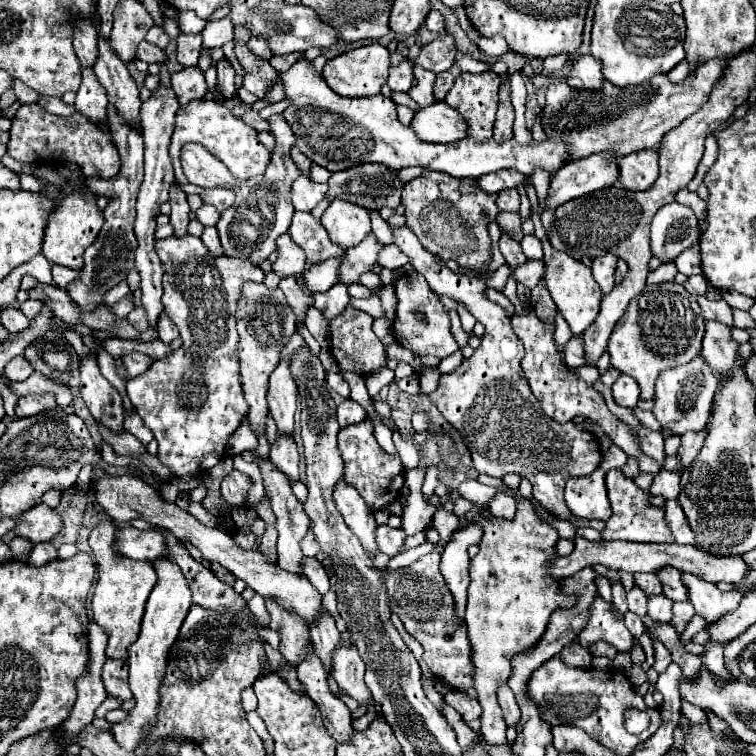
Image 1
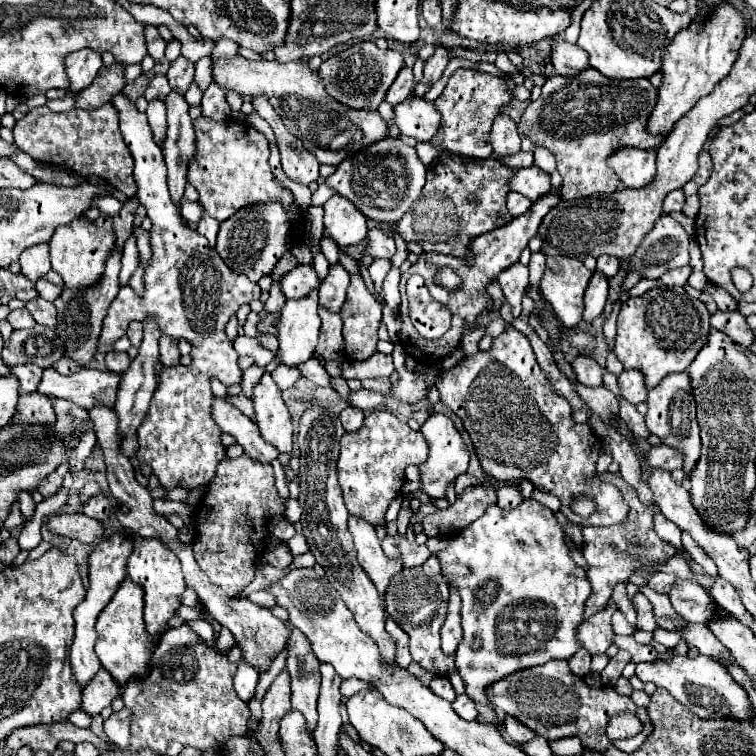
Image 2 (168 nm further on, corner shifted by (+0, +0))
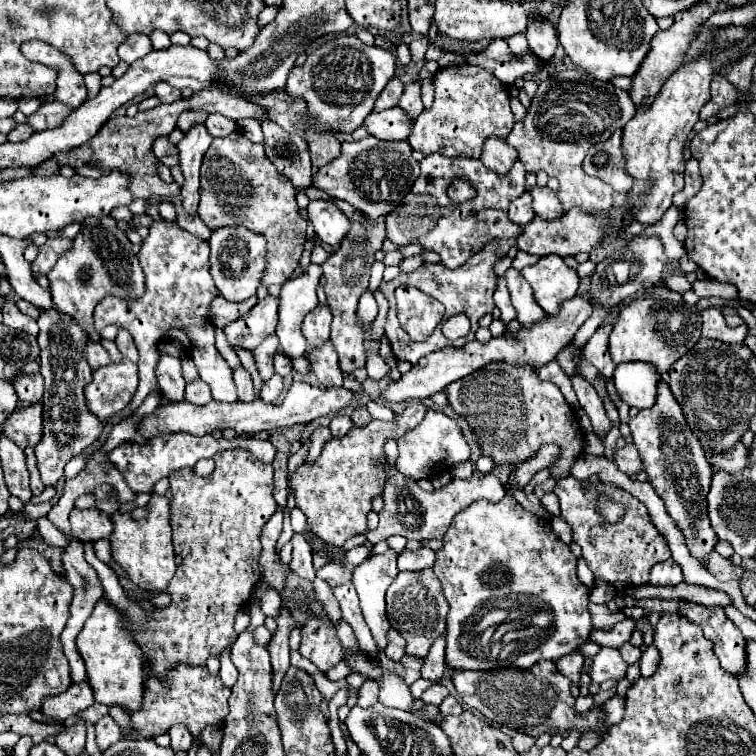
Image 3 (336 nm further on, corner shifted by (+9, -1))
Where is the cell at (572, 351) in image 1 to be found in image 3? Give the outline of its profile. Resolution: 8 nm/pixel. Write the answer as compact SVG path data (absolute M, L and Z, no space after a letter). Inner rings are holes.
M572 375L570 381L572 381L572 387L574 387L576 395L578 395L578 401L580 401L582 409L588 413L588 417L590 417L590 421L592 421L592 425L594 425L594 433L596 433L600 439L604 439L606 433L610 431L612 423L610 423L610 419L608 419L606 413L604 413L602 399L598 397L596 389L594 389L582 375Z

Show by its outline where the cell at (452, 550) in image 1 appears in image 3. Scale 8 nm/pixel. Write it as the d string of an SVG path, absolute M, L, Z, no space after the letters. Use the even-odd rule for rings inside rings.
M442 633L430 647L430 653L424 657L422 677L430 681L438 681L444 675L446 663L444 663L444 651L446 651L446 633Z

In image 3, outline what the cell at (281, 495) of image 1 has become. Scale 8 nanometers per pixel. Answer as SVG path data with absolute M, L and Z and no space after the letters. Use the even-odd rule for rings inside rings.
M194 381L186 383L186 401L194 405L206 405L212 401L212 395L208 391L208 385L204 381Z

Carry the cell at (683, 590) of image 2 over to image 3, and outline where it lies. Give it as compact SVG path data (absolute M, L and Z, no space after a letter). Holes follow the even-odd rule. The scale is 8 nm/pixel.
M680 601L678 611L690 623L702 627L704 637L714 643L714 655L720 659L720 665L726 671L734 675L740 675L744 671L746 639L740 629L726 617L724 607L706 607L692 601Z

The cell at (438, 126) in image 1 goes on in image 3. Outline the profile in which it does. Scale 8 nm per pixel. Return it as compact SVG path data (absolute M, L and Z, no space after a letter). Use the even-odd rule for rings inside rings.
M390 107L380 113L370 113L364 121L370 135L384 141L406 141L412 133L414 121L402 107Z

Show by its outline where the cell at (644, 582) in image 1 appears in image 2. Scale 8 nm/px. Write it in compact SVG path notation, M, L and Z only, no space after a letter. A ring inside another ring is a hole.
M657 572L655 576L651 576L651 578L649 578L649 588L653 588L653 590L657 590L657 592L667 594L667 592L671 590L671 586L673 586L673 582L675 582L675 580L677 580L677 576L675 576L675 574Z

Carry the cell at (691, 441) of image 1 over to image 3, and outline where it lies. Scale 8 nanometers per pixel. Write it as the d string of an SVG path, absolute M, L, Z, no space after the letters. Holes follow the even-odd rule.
M626 445L626 447L618 449L616 455L614 455L614 463L616 463L618 469L624 471L626 475L636 475L636 473L640 473L640 471L644 469L644 463L642 463L642 459L640 459L638 449L632 447L632 445Z

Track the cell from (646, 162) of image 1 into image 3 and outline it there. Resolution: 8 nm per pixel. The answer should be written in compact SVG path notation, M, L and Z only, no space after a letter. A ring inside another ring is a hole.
M616 131L610 139L604 143L596 143L590 147L586 159L584 159L584 171L588 175L594 175L608 185L612 185L618 193L628 193L632 189L634 179L626 173L626 159L620 147L620 131Z

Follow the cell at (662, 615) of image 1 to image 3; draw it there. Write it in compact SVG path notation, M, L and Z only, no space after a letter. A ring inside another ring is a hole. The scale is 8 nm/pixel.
M626 617L624 621L606 627L606 629L592 629L590 641L602 645L602 647L620 647L622 643L626 643L634 631L636 623L632 617Z

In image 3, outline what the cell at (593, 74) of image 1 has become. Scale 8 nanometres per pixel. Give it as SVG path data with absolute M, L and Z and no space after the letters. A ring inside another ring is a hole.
M534 19L526 29L526 39L530 43L530 51L540 61L548 61L554 57L558 47L558 37L556 37L556 29L550 23Z

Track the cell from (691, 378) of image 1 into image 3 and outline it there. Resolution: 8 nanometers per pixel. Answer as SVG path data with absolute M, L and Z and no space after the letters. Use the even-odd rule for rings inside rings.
M666 381L658 383L654 407L642 409L636 417L630 419L630 431L636 449L644 459L644 469L650 477L650 483L660 495L660 499L666 503L668 515L684 533L692 557L698 559L700 555L710 555L714 551L714 545L718 543L718 537L708 523L708 511L706 511L706 495L710 489L712 469L702 455L698 439L684 423L682 409L674 399L670 385Z

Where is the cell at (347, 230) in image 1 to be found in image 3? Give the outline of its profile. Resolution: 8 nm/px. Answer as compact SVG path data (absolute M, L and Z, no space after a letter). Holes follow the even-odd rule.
M310 201L308 219L312 221L316 235L328 245L340 245L352 229L350 219L330 201Z

